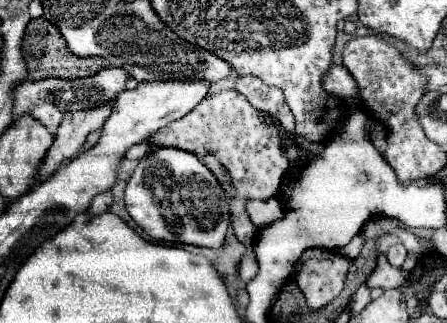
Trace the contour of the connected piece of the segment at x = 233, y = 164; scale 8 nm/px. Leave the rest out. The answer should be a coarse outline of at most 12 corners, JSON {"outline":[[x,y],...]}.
{"outline":[[235,89],[203,99],[147,139],[211,153],[233,187],[231,227],[259,271],[249,199],[277,195],[287,131]]}

